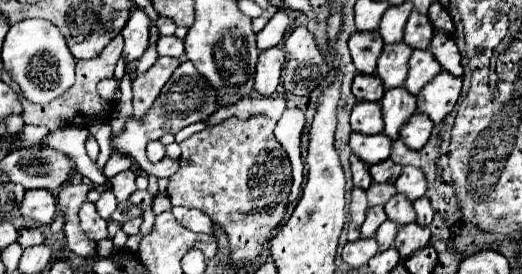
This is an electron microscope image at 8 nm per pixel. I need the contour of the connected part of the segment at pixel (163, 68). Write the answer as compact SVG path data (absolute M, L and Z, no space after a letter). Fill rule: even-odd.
M158 57L158 63L152 65L144 75L136 77L132 83L134 91L134 119L142 119L144 113L150 109L152 101L156 101L160 89L170 79L174 69L180 65L180 59L172 57Z

